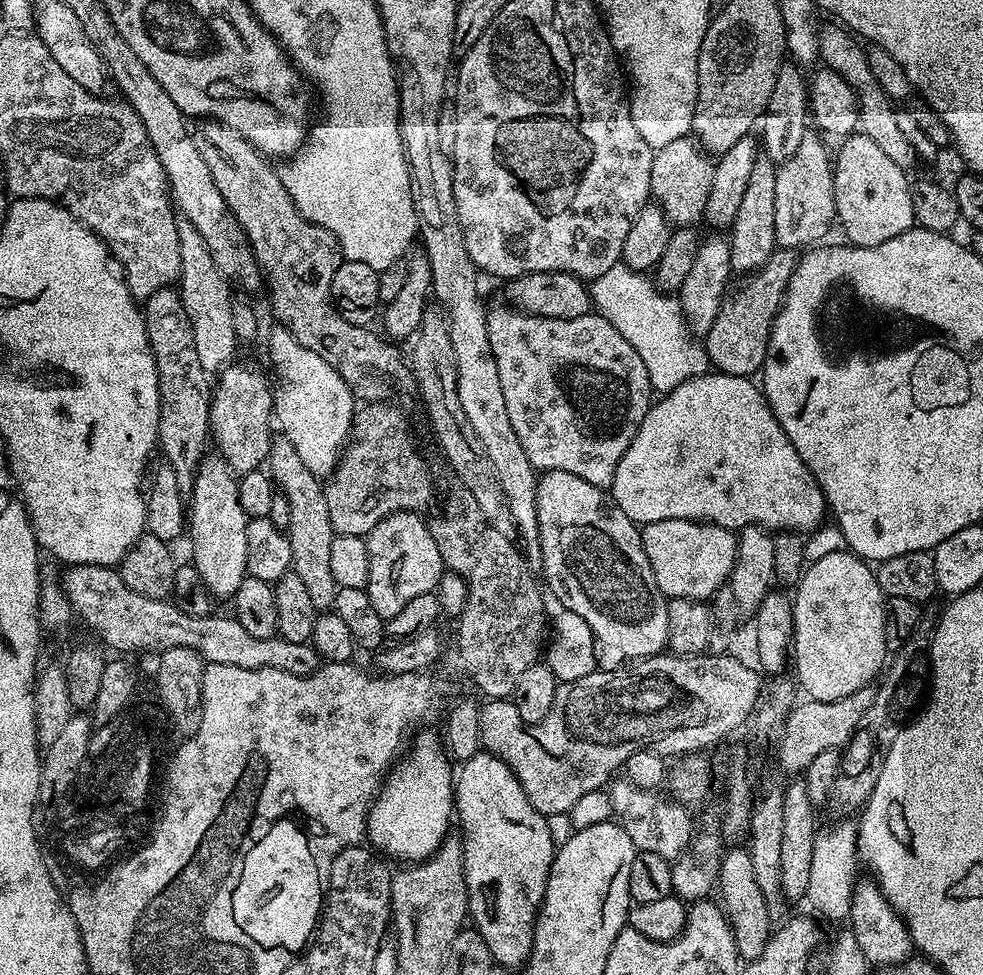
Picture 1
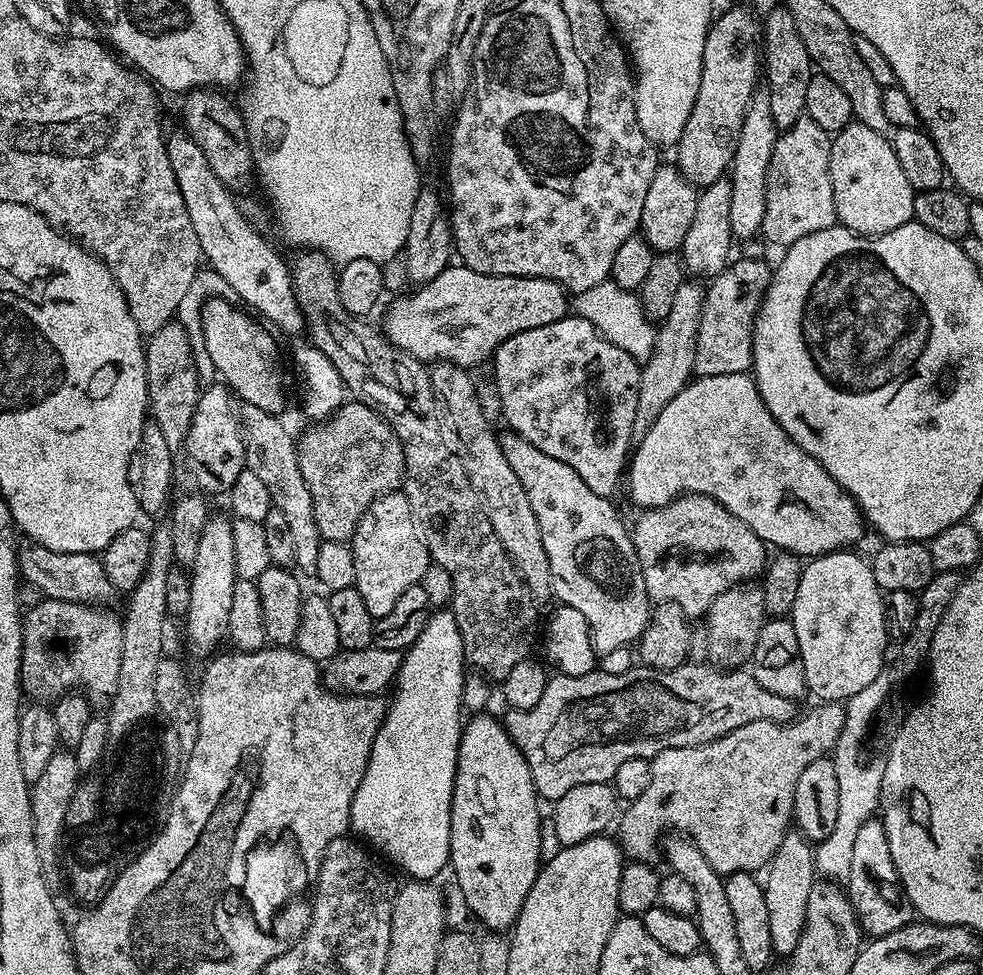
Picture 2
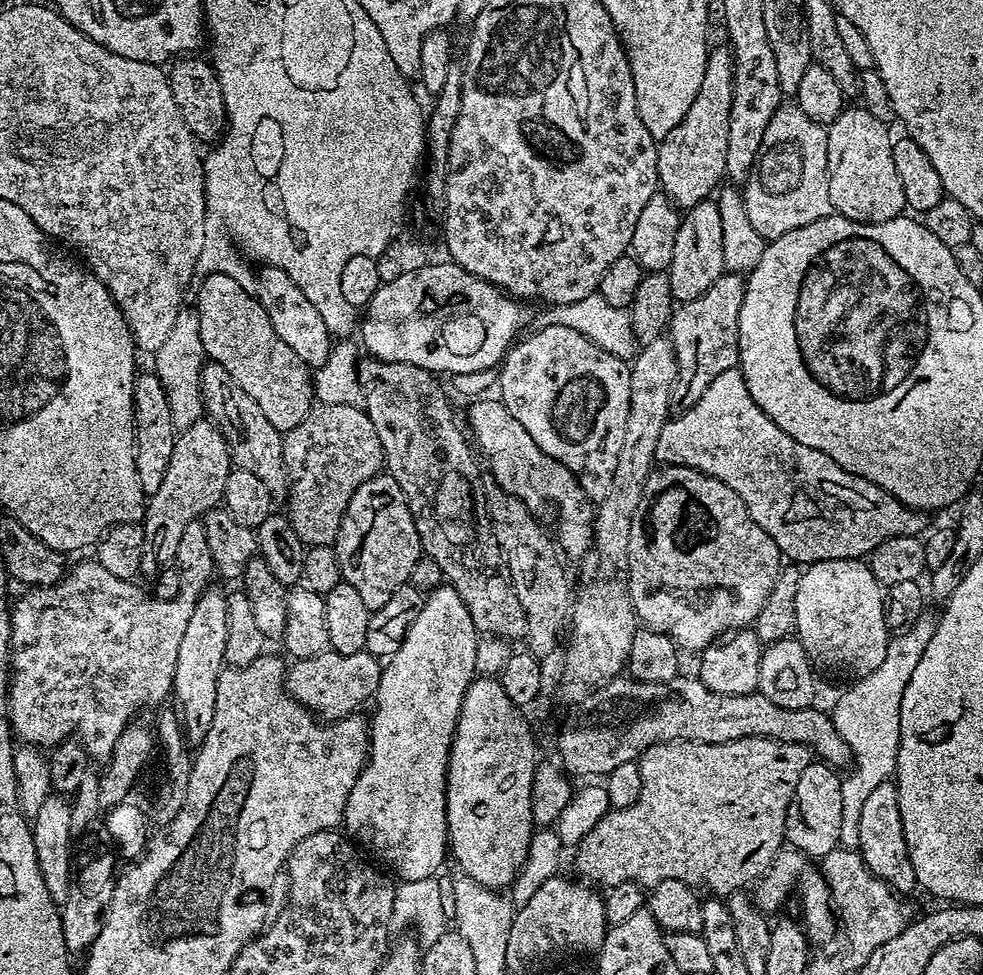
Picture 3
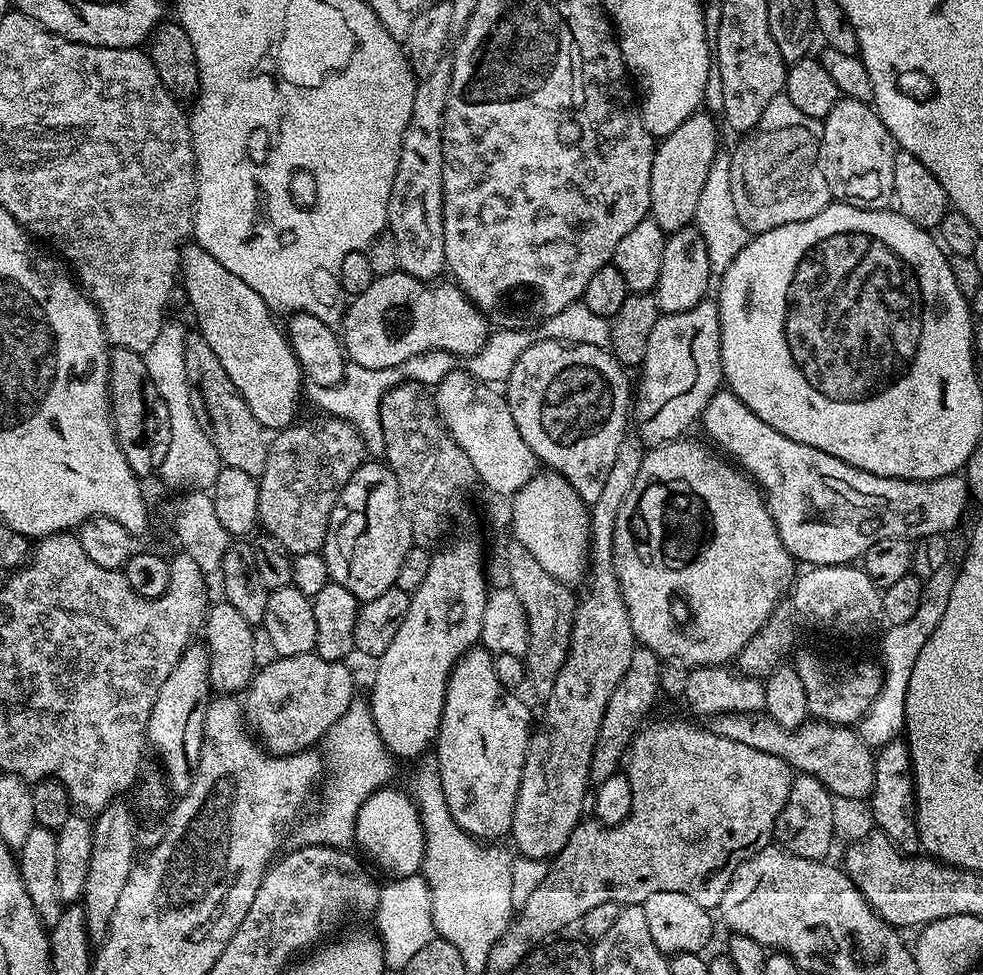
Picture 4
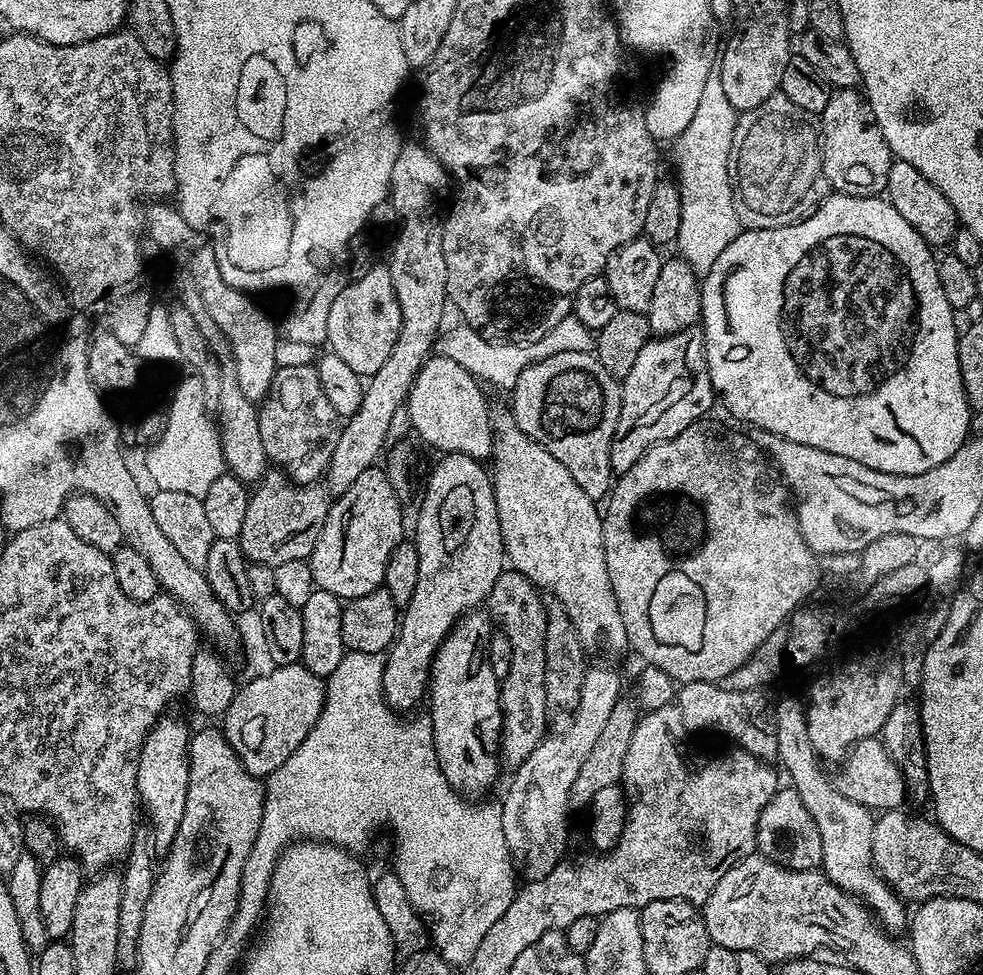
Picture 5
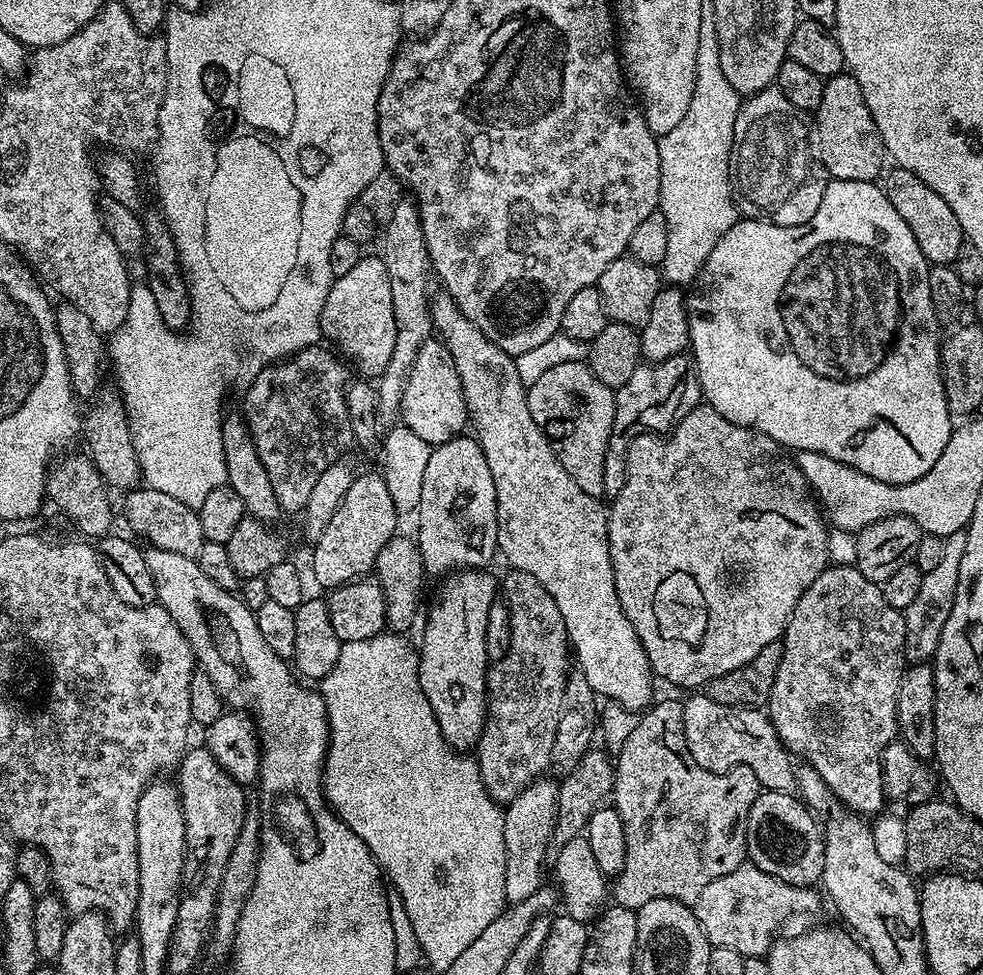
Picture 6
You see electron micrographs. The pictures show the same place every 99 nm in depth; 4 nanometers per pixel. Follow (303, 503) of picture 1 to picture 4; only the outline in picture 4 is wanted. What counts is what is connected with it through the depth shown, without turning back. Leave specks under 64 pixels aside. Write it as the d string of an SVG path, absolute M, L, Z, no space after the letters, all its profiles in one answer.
M192 330L184 338L184 361L186 362L186 382L190 386L190 402L198 422L205 428L218 450L221 465L234 470L246 470L246 474L259 477L266 466L269 437L266 430L250 414L250 406L238 394L238 386L230 382L230 374L222 370L218 354L210 350L210 342L198 330Z

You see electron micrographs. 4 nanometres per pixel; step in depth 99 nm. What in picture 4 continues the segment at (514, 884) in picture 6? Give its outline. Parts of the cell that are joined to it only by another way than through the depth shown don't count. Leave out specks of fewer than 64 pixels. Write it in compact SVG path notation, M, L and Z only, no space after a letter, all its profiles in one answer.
M625 438L618 446L618 454L614 458L614 466L610 466L610 474L606 478L606 487L598 502L590 506L588 521L592 527L590 541L590 567L586 572L588 593L579 597L576 605L576 617L572 627L572 641L566 662L550 690L550 694L543 701L544 721L539 721L533 731L526 750L526 762L522 766L522 782L518 786L518 796L514 802L512 815L512 830L510 840L516 843L515 851L528 860L551 861L566 846L566 838L576 829L586 812L586 797L590 792L590 762L592 761L592 747L602 726L602 718L606 714L606 706L610 702L610 694L622 682L622 674L626 674L626 666L630 666L630 654L638 646L636 636L632 632L632 619L620 592L620 583L616 577L616 570L612 563L614 558L614 526L620 513L622 502L626 494L630 494L630 486L634 486L634 478L644 461L645 445L636 438Z

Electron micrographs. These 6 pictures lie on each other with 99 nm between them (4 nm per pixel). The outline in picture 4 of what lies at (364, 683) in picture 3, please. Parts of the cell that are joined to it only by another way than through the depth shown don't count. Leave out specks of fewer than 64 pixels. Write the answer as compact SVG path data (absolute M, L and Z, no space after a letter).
M314 650L297 656L276 656L269 664L261 663L242 696L244 719L252 735L274 756L292 756L319 745L357 695L356 680L348 666L343 660L322 658Z

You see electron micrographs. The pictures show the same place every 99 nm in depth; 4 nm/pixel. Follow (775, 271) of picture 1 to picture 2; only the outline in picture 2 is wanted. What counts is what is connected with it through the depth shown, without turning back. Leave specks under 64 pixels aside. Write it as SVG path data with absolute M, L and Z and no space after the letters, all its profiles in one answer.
M760 258L733 259L728 267L711 277L704 294L704 305L700 307L700 321L696 331L696 361L692 367L697 377L717 376L727 372L748 372L752 367L752 334L756 322L756 314L760 311L760 302L764 291L772 280L773 269L767 268Z

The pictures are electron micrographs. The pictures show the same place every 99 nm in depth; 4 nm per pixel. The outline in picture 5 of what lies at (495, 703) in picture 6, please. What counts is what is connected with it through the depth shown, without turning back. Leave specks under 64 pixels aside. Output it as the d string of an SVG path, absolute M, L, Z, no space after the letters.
M506 570L494 582L486 601L487 611L493 621L498 625L499 631L505 632L510 638L512 657L510 658L510 674L500 681L500 709L504 715L504 729L500 731L499 757L509 769L514 770L534 751L534 746L542 742L548 728L548 711L550 705L546 694L546 622L548 621L548 610L546 600L541 589L537 588L521 572Z

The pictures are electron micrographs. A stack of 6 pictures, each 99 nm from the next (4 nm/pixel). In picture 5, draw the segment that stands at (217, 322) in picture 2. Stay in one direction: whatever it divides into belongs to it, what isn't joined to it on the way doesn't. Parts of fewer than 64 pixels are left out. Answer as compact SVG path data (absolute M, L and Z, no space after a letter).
M152 202L149 204L152 204L152 205L150 205L149 208L147 205L147 207L145 207L142 212L142 220L143 220L143 223L146 225L147 235L150 237L151 240L154 241L156 245L158 245L161 253L163 253L165 257L168 255L168 256L173 256L173 258L176 259L177 265L175 267L177 269L183 270L190 274L190 278L194 282L195 286L198 286L199 293L202 294L202 299L204 303L206 304L206 308L210 310L211 317L214 318L214 321L218 322L219 329L222 330L223 334L225 334L226 336L226 341L229 342L230 354L233 355L234 365L237 371L238 383L241 386L243 393L246 394L246 398L252 400L253 402L263 401L265 397L267 396L268 392L271 390L272 380L275 377L276 371L278 369L278 362L276 362L276 336L278 340L278 334L277 334L277 331L274 329L273 323L271 326L267 318L262 316L259 310L256 309L255 306L252 305L250 301L248 301L251 299L249 299L249 297L245 295L245 293L241 292L240 289L236 288L232 284L231 279L229 279L229 277L226 275L225 269L221 268L220 264L216 261L216 255L214 254L212 250L212 245L209 244L205 240L205 237L200 232L194 230L194 228L190 226L189 222L186 222L186 219L180 213L179 207L172 205L172 208L171 208L171 206L168 205L168 202Z

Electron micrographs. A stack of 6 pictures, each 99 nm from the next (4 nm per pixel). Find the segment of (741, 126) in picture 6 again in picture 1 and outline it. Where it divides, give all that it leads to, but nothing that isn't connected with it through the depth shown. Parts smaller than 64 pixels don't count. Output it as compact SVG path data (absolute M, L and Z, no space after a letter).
M808 131L802 138L798 150L794 150L792 157L776 169L774 234L780 248L800 250L805 246L815 245L823 241L820 239L831 230L832 224L834 228L837 223L832 177L834 160L830 155L830 148L828 152L823 142L825 143L815 131Z

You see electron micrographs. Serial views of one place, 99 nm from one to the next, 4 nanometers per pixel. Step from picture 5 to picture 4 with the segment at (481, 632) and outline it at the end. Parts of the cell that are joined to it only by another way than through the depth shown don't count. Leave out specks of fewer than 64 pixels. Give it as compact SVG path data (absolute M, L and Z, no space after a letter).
M483 646L469 648L448 676L440 732L434 741L434 759L440 772L446 806L454 822L458 822L468 836L475 836L481 842L496 842L499 836L507 837L511 833L514 802L522 782L522 766L534 731L531 710L522 701L503 700L503 696L506 696L506 690L498 682L498 674L494 674L493 653Z

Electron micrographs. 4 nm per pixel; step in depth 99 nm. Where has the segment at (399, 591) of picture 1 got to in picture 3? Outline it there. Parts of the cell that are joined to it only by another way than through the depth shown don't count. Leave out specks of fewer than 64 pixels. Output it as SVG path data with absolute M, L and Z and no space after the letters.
M375 476L354 490L350 504L346 506L346 514L342 514L334 547L341 581L358 590L369 610L386 606L390 594L411 581L422 549L408 500L392 476Z

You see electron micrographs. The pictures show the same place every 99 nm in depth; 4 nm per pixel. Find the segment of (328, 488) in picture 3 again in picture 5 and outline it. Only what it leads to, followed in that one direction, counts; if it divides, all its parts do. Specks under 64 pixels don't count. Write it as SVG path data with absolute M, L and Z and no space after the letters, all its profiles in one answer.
M268 470L259 483L251 489L248 505L246 506L246 519L242 522L242 534L238 537L244 556L253 564L265 564L272 569L276 568L282 562L294 562L295 560L307 560L311 556L314 546L318 542L318 534L322 534L322 526L328 517L330 507L330 493L323 483L317 482L313 484L296 484L283 470Z

